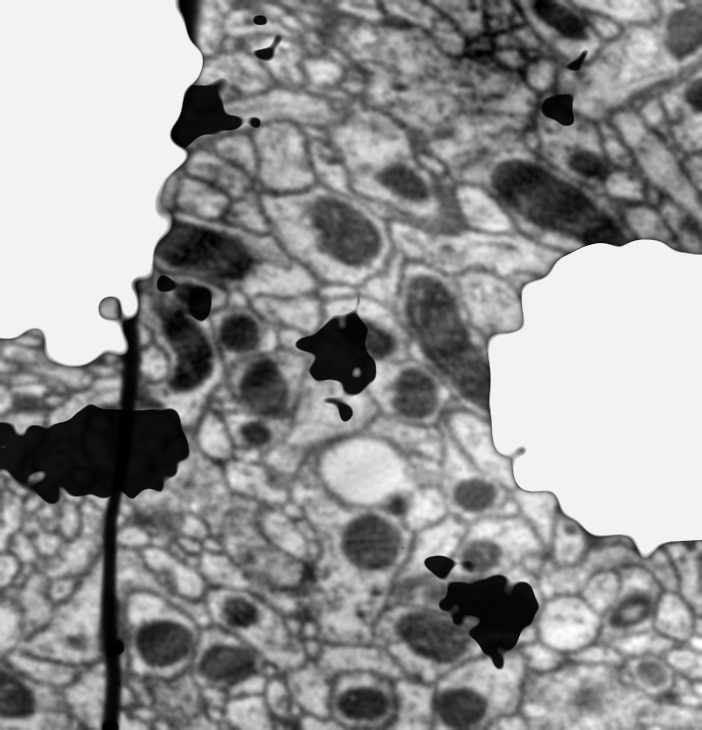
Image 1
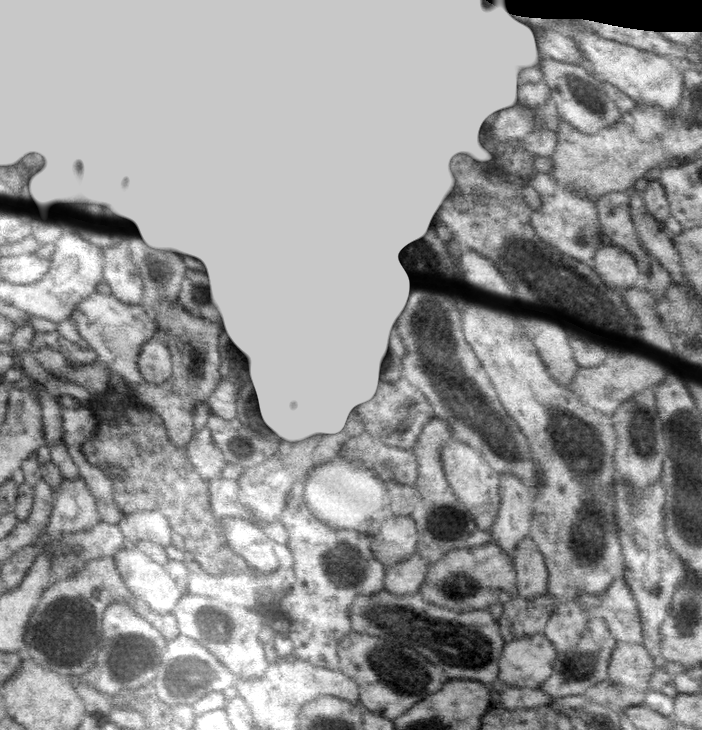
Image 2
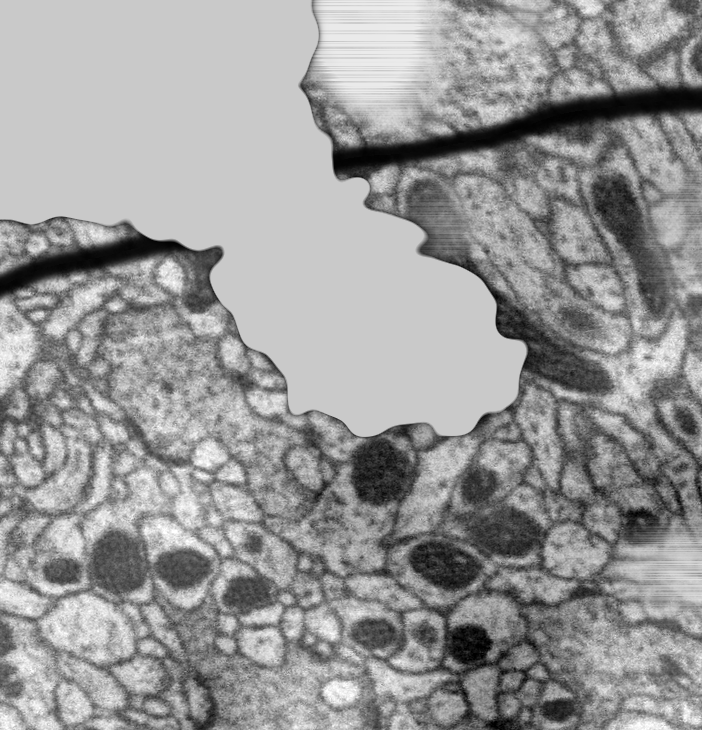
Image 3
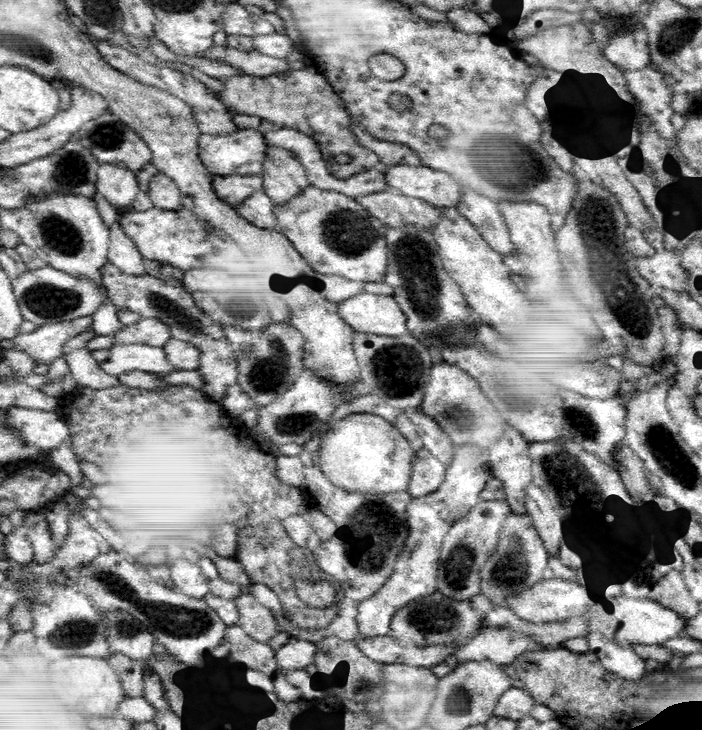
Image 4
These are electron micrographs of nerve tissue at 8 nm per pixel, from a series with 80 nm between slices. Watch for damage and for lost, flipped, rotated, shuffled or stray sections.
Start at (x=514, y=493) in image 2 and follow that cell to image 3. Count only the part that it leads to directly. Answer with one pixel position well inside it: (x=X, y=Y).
(x=537, y=417)

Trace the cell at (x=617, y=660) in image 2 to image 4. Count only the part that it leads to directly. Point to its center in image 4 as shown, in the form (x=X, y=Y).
(x=672, y=592)

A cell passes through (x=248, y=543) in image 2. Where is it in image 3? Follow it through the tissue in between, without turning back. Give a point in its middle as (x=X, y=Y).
(x=301, y=462)

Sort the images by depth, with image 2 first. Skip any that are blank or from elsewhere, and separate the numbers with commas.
2, 1, 3, 4

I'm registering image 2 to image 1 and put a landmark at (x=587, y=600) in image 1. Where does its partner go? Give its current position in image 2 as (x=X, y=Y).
(x=547, y=644)

